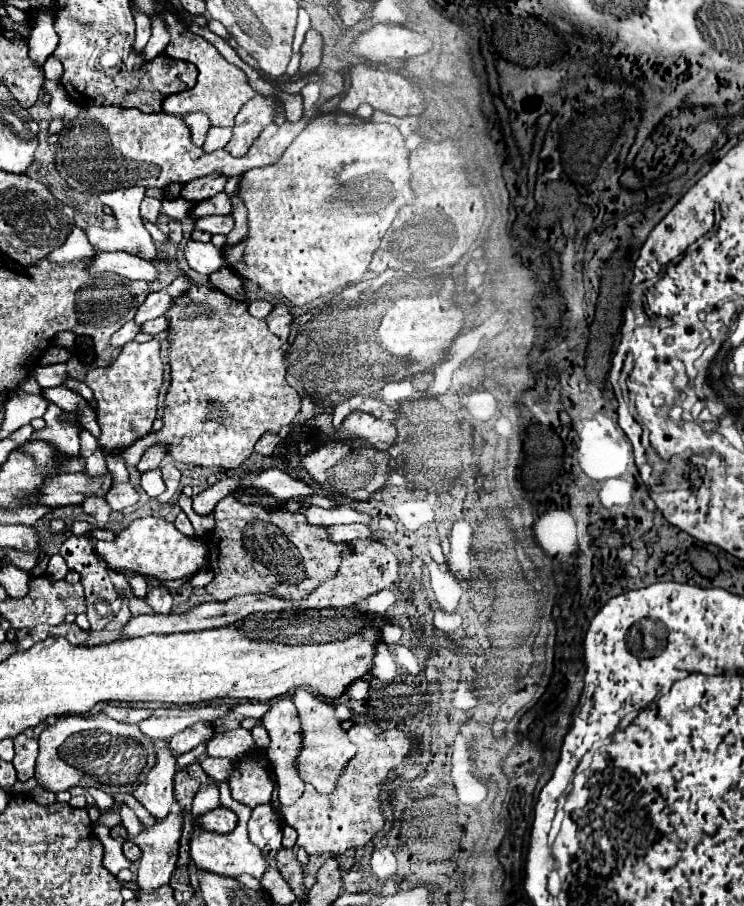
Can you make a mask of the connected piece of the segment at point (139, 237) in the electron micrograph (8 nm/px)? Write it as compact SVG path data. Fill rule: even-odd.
M131 186L131 188L119 188L119 190L111 190L111 192L101 192L97 196L101 200L101 204L113 208L113 214L119 222L117 230L87 230L87 240L93 242L93 248L97 252L109 252L109 250L123 250L123 252L131 252L135 256L141 256L145 260L157 260L157 248L153 244L151 234L143 228L141 224L141 214L139 214L139 204L145 198L145 188L141 186Z

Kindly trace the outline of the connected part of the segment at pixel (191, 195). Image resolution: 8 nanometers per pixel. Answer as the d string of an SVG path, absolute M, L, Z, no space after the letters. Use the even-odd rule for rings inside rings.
M217 172L205 176L205 178L197 178L197 180L193 180L193 182L189 182L189 184L183 186L181 198L187 200L187 202L193 202L193 204L201 202L205 198L211 198L217 192L223 192L225 180L227 180L227 176L217 174Z

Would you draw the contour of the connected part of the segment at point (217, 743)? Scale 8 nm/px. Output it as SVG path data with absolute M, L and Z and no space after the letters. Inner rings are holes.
M245 728L215 734L207 744L207 754L209 756L239 760L239 758L243 758L251 752L255 752L255 742L251 738L251 732L245 730Z

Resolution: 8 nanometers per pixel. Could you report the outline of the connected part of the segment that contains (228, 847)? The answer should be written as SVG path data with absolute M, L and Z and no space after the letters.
M228 782L219 785L221 804L237 815L237 828L229 834L217 834L217 832L207 832L207 830L193 830L193 836L189 840L189 856L195 862L197 868L217 872L223 876L239 876L239 874L251 874L253 878L261 878L263 872L267 870L267 862L261 856L259 848L255 848L249 838L247 838L247 820L251 816L252 810L245 808L243 804L235 801L231 797Z

